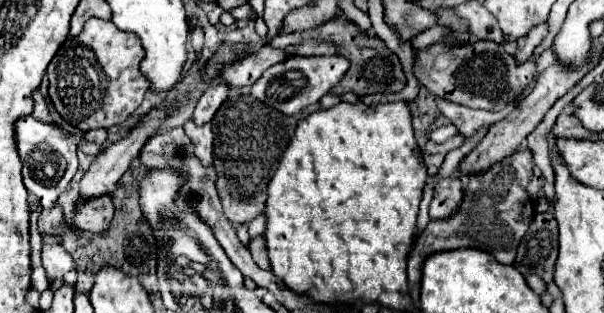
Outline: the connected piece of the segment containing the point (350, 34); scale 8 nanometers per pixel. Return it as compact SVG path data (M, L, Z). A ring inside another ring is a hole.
M338 16L338 20L330 20L330 24L322 24L322 28L312 28L306 32L292 32L292 34L280 34L272 38L274 48L286 48L288 44L294 44L302 38L322 38L322 40L334 40L340 46L340 54L350 60L350 70L346 76L330 90L332 94L346 94L354 92L358 96L370 96L370 94L390 94L400 92L406 86L406 76L402 72L402 66L398 58L386 48L386 44L378 36L368 36L358 26L354 26L350 20Z

